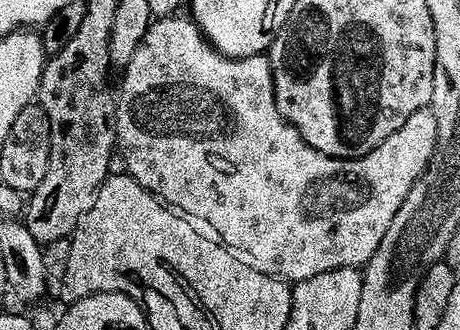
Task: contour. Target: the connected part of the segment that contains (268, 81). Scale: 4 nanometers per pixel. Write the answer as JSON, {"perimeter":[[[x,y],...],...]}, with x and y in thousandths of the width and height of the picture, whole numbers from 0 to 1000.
{"perimeter":[[[402,48],[335,64],[267,224],[280,309],[261,312],[252,336],[250,430],[261,476],[272,476],[280,536],[400,658],[448,673],[489,745],[546,785],[591,842],[637,861],[728,815],[800,806],[824,764],[850,667],[867,655],[876,606],[950,455],[950,367],[939,330],[902,339],[859,412],[796,479],[722,479],[676,448],[602,333],[593,197],[583,173],[496,176]]]}

